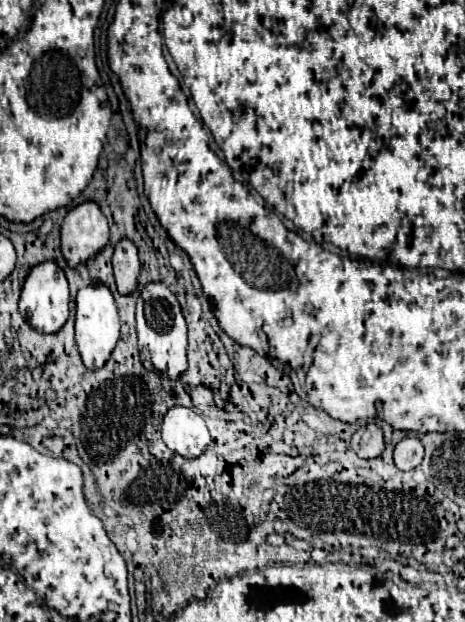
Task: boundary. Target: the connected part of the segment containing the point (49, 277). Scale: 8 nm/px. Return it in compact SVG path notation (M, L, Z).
M44 262L40 266L34 266L30 276L26 278L26 284L20 294L20 314L24 320L42 334L56 334L68 320L70 314L70 294L68 294L68 280L64 272L56 266L56 262Z

